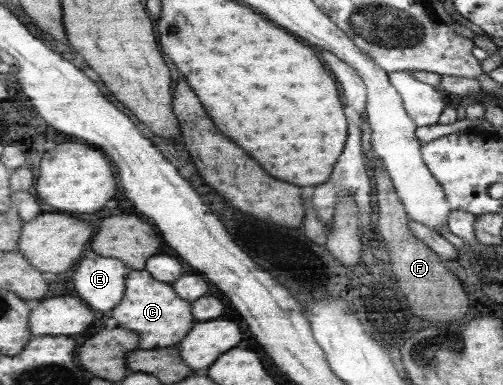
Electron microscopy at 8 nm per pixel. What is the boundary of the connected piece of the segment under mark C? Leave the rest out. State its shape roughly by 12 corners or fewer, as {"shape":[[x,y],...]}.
{"shape":[[144,268],[109,315],[140,348],[172,347],[196,323],[190,301]]}

